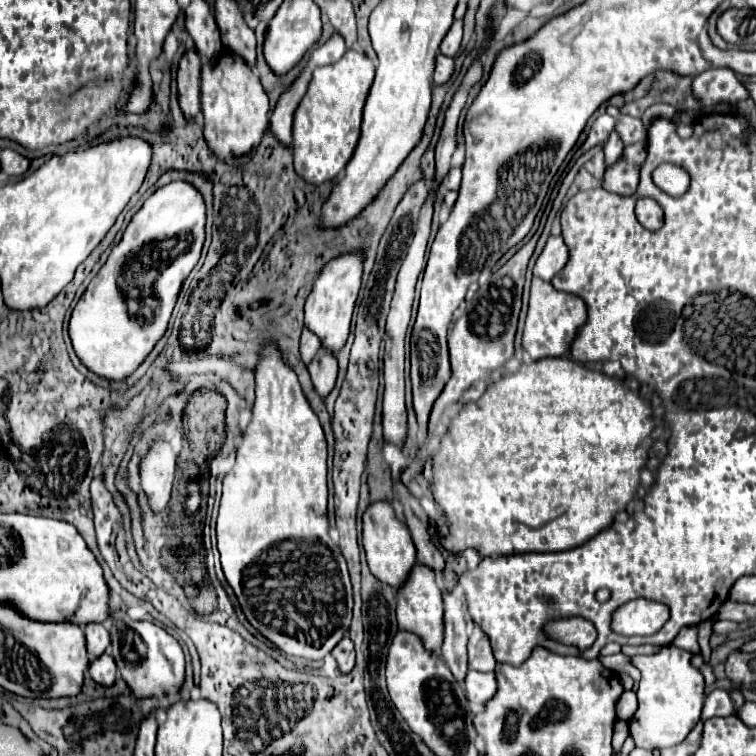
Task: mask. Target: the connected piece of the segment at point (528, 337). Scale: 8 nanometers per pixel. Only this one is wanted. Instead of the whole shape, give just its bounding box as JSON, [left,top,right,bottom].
[523,278,587,360]

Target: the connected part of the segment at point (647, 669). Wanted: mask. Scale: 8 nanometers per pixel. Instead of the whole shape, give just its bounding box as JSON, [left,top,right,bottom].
[629,644,705,750]

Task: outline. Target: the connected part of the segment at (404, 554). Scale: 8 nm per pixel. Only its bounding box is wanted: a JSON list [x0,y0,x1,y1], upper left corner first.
[363,500,417,588]

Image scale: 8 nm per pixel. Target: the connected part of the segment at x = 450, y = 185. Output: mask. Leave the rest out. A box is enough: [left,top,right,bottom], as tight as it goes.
[441,167,462,191]

